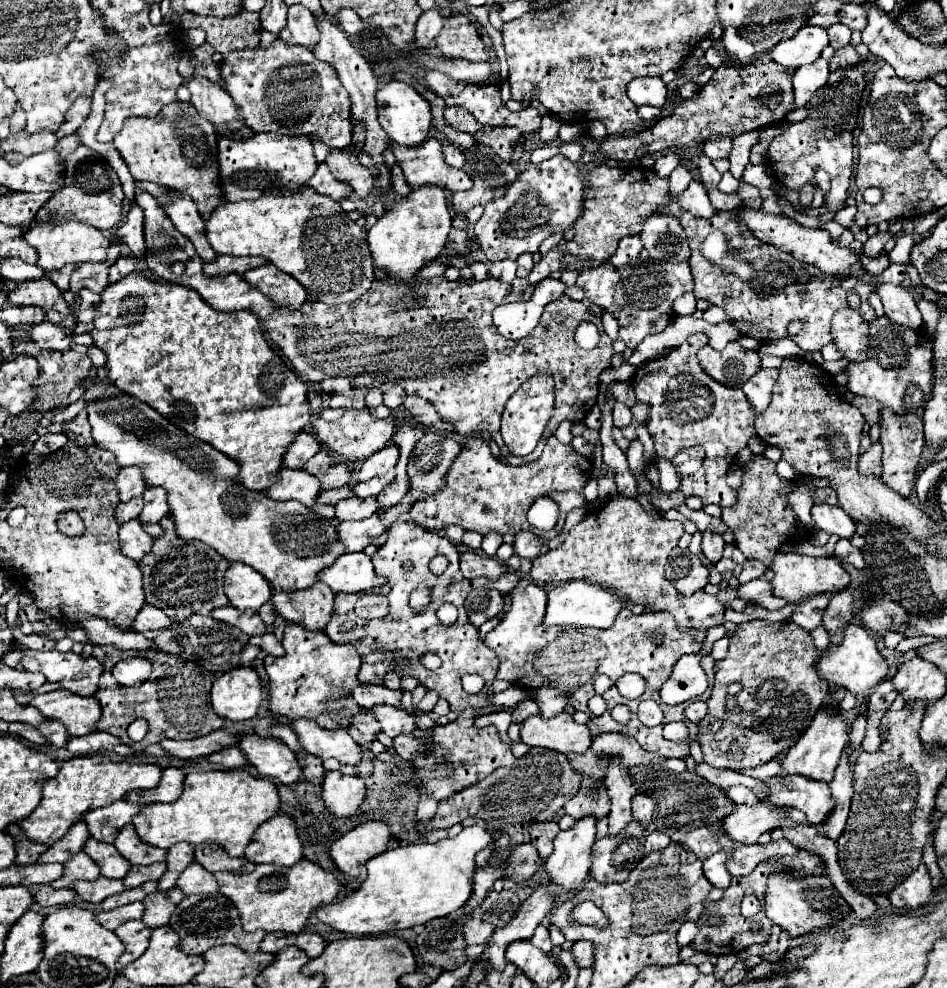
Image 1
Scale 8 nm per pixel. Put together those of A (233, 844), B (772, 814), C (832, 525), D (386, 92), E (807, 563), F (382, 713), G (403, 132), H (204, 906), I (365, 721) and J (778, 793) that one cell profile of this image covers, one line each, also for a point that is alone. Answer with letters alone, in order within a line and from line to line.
A
B
C
D G
E
F
H
I
J

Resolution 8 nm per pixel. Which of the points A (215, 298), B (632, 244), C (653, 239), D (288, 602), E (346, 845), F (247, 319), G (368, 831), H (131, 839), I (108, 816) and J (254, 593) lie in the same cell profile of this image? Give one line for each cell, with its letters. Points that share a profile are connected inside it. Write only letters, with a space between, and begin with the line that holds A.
A
B
C
D
E G
F
H
I
J

